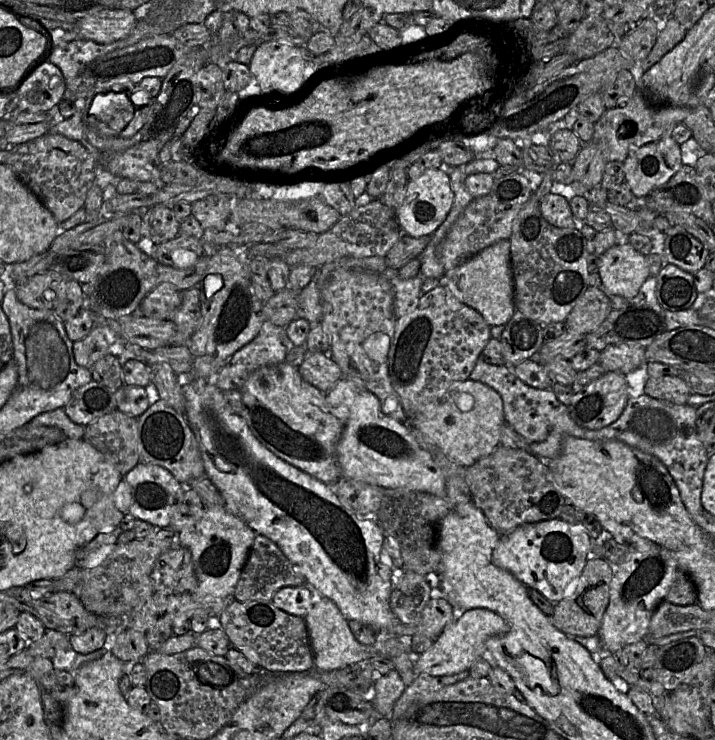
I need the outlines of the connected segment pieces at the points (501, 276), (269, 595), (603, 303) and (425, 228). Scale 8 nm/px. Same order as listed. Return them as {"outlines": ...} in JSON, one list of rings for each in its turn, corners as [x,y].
{"outlines":[[[[500,240],[454,269],[445,272],[443,285],[457,300],[481,314],[489,326],[506,325],[516,311],[511,274],[510,240]]],[[[256,534],[235,586],[233,597],[240,602],[272,601],[274,594],[279,589],[305,584],[305,577],[294,569],[280,548],[268,537]]],[[[589,286],[565,320],[567,332],[591,333],[601,325],[611,311],[610,296],[603,288]]],[[[427,169],[418,178],[408,182],[405,199],[396,211],[396,221],[403,235],[430,237],[446,220],[454,200],[451,180],[446,171]]]]}

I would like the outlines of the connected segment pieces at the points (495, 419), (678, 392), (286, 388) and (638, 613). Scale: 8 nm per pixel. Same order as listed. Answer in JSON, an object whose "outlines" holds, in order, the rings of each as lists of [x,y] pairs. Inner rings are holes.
{"outlines":[[[[469,378],[453,383],[410,421],[450,460],[465,468],[488,456],[500,445],[505,424],[500,395],[487,385]]],[[[664,376],[649,378],[644,387],[644,394],[675,405],[686,405],[692,393],[683,378]]],[[[285,361],[262,366],[248,377],[239,391],[243,402],[240,415],[245,419],[253,435],[267,449],[287,463],[326,484],[335,484],[342,478],[336,450],[344,430],[345,420],[332,412],[326,402],[326,393],[306,382],[296,366]]],[[[637,543],[629,548],[629,554],[626,560],[619,566],[616,566],[615,574],[610,583],[608,606],[597,633],[604,652],[614,654],[622,647],[647,637],[651,617],[658,605],[666,599],[678,570],[677,561],[672,554],[659,545],[653,543]]]]}

